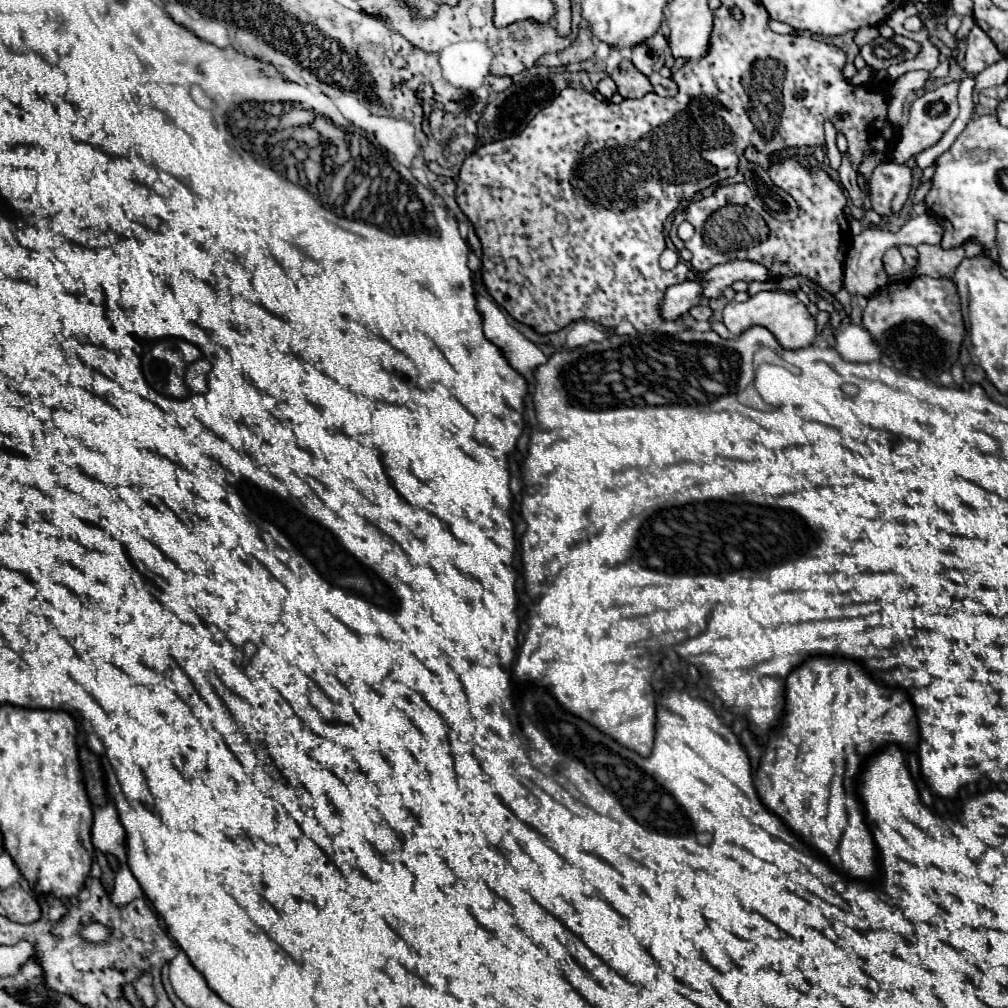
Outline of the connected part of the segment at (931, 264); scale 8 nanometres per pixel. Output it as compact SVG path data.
M921 244L917 246L919 252L919 264L915 268L915 274L931 276L931 278L951 278L953 268L965 258L965 256L979 256L983 254L983 248L977 244L965 244L959 248L943 250L941 246L929 246Z

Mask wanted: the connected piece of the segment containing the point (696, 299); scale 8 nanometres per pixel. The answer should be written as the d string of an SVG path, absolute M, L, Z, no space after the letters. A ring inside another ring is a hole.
M685 280L667 288L665 300L661 304L663 320L675 320L681 314L689 312L689 308L697 306L703 300L703 288L695 280Z

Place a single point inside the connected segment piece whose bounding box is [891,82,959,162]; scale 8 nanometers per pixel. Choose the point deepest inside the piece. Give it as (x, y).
(931, 115)

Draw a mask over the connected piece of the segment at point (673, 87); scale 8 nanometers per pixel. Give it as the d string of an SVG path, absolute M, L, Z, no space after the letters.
M653 74L653 76L649 76L649 80L655 88L655 94L659 94L659 96L675 96L677 94L677 84L671 78L663 78L661 74Z

